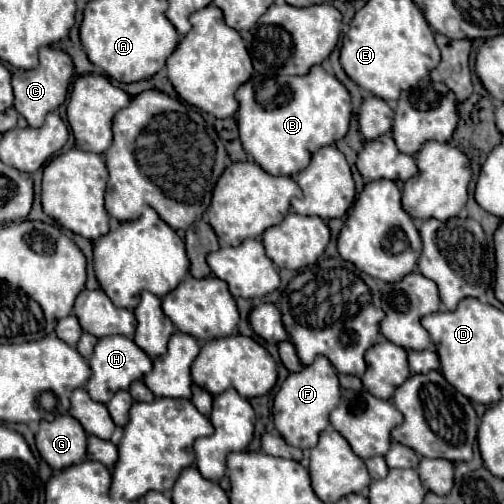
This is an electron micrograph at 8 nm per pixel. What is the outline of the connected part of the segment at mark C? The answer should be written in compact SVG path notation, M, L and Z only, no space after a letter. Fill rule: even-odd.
M43 47L39 49L39 67L29 69L29 71L15 71L13 73L13 91L15 91L15 109L27 119L31 127L41 127L45 121L45 115L49 111L55 111L67 97L69 83L73 79L75 67L73 59L61 51L61 49L51 49Z

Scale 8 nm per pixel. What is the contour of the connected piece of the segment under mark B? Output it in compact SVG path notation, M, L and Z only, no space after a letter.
M313 65L311 73L295 77L255 75L237 89L235 97L239 101L237 125L243 149L271 175L295 177L309 165L315 151L343 139L349 129L349 91L321 65Z

